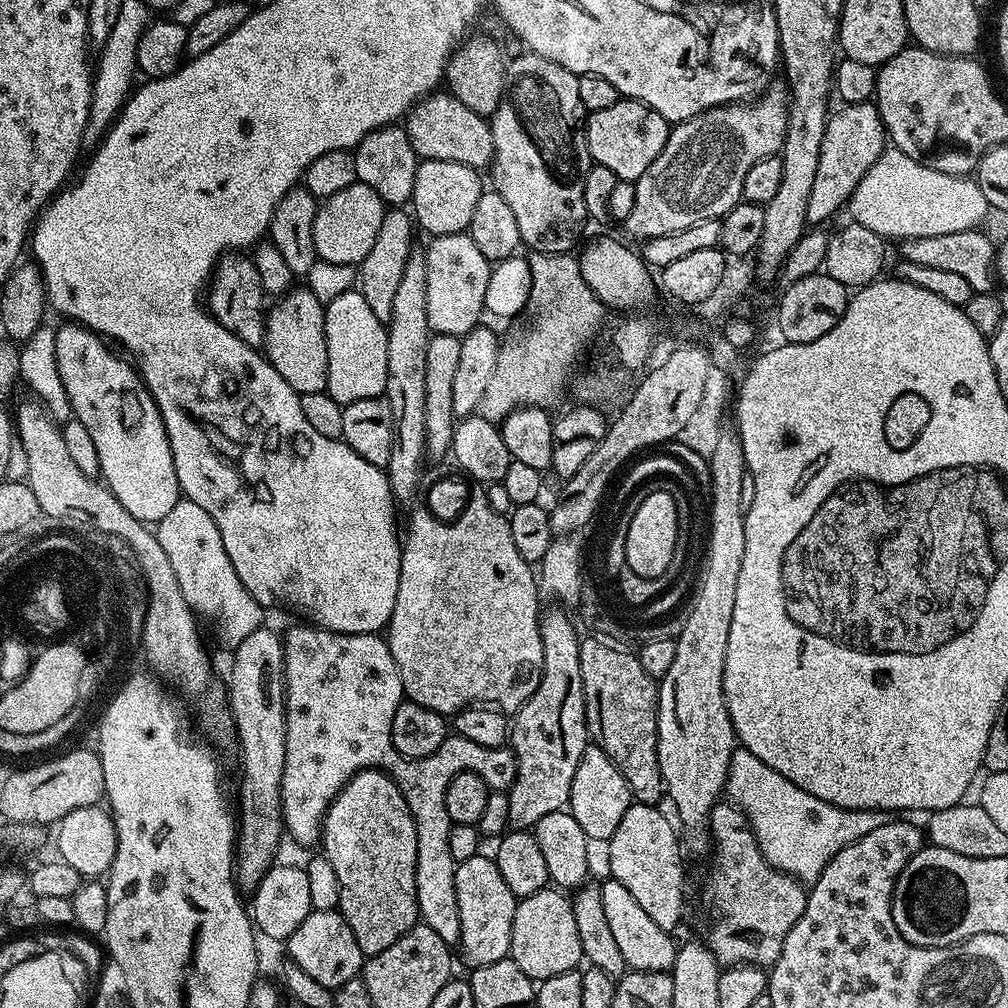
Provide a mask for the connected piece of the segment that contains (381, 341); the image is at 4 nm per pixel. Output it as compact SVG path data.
M358 290L338 294L338 298L327 301L326 318L326 358L328 359L328 387L326 389L334 402L346 405L350 402L362 402L362 398L384 396L386 386L386 342L388 329L385 321L378 319L366 303L366 298Z

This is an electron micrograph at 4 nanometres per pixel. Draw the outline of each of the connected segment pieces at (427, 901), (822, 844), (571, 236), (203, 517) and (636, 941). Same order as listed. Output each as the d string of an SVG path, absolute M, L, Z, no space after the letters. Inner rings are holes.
M300 622L297 628L290 629L288 633L285 631L282 639L284 642L284 693L286 694L286 770L282 774L281 790L283 831L287 833L289 837L292 835L300 844L319 845L322 840L324 815L328 813L328 805L336 799L336 795L339 794L340 788L344 783L356 772L361 772L367 768L379 768L380 771L387 772L388 775L392 777L393 782L398 786L398 790L402 790L402 794L410 806L410 814L416 823L416 833L418 834L416 893L418 894L418 906L420 907L419 919L426 926L430 926L430 930L434 930L434 934L438 934L438 938L442 938L442 942L446 942L449 946L459 945L460 923L458 922L458 894L454 890L454 874L456 873L458 861L450 854L450 834L448 832L452 828L453 822L446 814L446 786L450 786L450 782L460 772L473 772L481 776L481 778L487 782L491 791L503 792L512 787L512 783L516 777L516 755L513 754L511 747L508 746L487 748L486 746L478 746L478 742L470 742L470 738L466 738L465 736L450 734L444 739L442 746L438 750L434 750L434 754L430 754L426 758L407 760L402 754L398 754L398 750L394 750L394 738L390 734L394 710L398 710L398 706L405 699L405 695L404 687L402 686L402 678L398 674L398 666L390 654L388 641L383 635L373 634L371 632L367 632L366 634L332 632L328 628L317 628L311 623Z
M737 746L730 758L726 796L746 814L764 857L778 871L788 873L805 886L817 880L838 850L870 834L870 830L878 830L890 819L887 812L850 810L822 802L822 798L806 794L802 786L794 786L790 778L782 778L778 770L770 770L762 758L754 758L743 746Z
M525 51L524 56L516 56L507 61L506 67L508 73L504 79L504 96L500 100L500 105L496 113L490 118L492 133L494 134L494 154L492 155L492 163L490 165L490 173L492 172L491 187L498 194L502 194L502 199L508 203L511 212L514 213L514 219L518 222L518 234L520 235L520 243L525 249L532 252L566 252L571 253L572 247L580 240L580 231L584 228L584 220L589 219L586 210L586 198L584 191L586 190L586 174L592 168L594 163L590 150L588 149L588 138L585 132L586 113L582 106L582 97L578 94L578 82L580 77L576 73L566 70L562 66L558 66L558 62L550 62L550 58L542 58L538 54Z
M182 498L157 523L155 534L177 575L179 590L195 615L221 618L221 642L235 650L247 635L263 627L266 610L244 586L234 571L218 526L206 510L193 500Z
M608 878L605 884L599 885L602 894L602 907L606 913L606 919L610 921L610 931L614 933L618 947L622 950L622 958L625 965L633 972L668 972L676 961L677 941L673 933L662 930L654 921L638 906L638 901L630 895L630 890L622 886L622 882Z

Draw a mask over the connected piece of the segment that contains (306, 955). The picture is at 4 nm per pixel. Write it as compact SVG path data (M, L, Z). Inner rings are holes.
M314 910L308 915L306 922L302 922L302 926L298 926L298 930L294 930L294 934L288 936L286 947L288 947L287 959L302 966L302 970L306 970L306 974L310 974L314 982L333 990L357 979L361 975L366 959L350 926L344 921L339 911L317 912Z

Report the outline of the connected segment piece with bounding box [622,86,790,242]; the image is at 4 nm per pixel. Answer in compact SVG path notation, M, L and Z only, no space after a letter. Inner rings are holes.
M769 86L759 98L751 102L721 104L719 108L711 108L694 118L679 121L669 131L666 146L662 146L662 154L658 154L658 158L650 162L650 170L646 170L646 174L634 181L634 210L630 210L630 214L622 222L622 228L630 235L637 236L637 241L643 242L662 238L666 234L678 234L678 230L686 230L698 222L720 220L727 212L732 211L741 203L746 170L750 170L754 162L762 162L762 158L777 155L784 144L790 96L783 87L780 88Z

